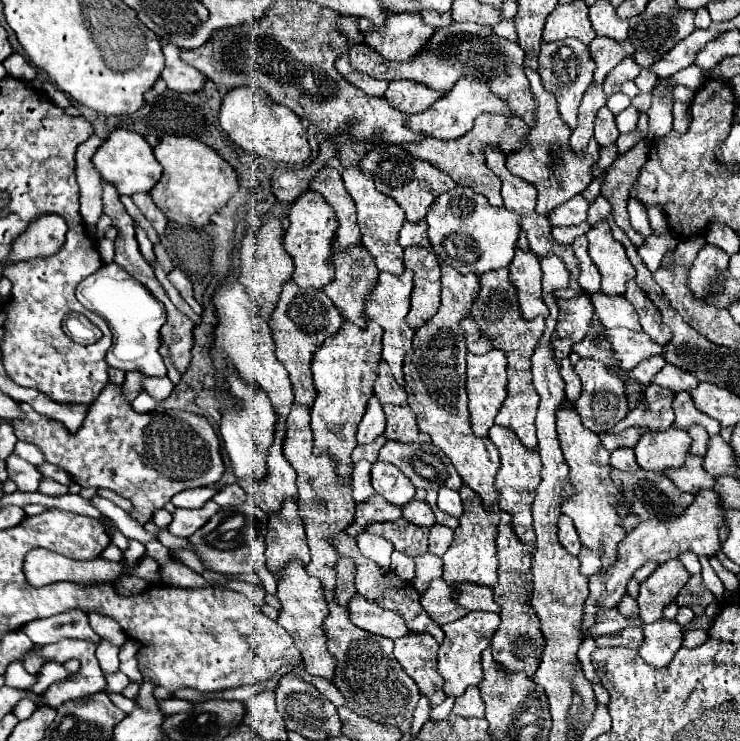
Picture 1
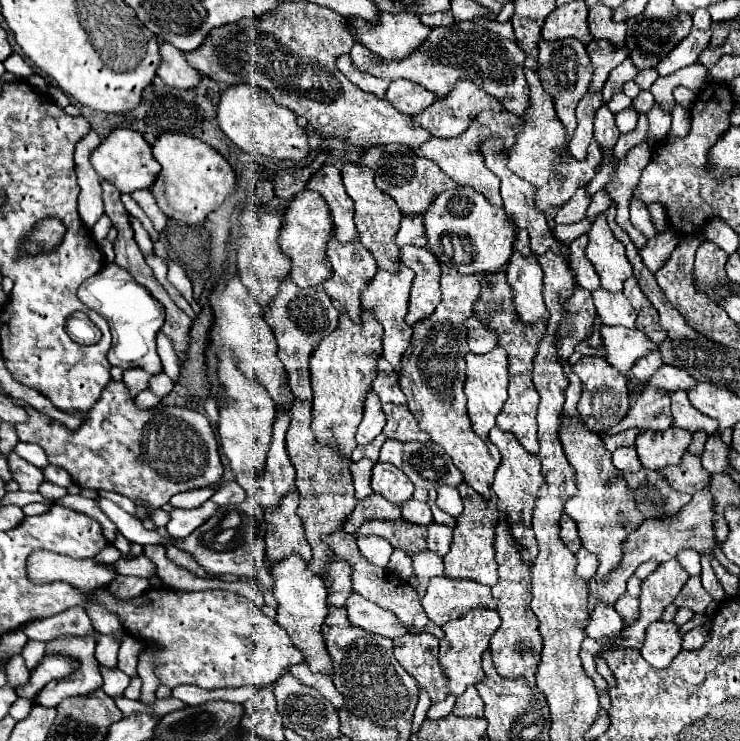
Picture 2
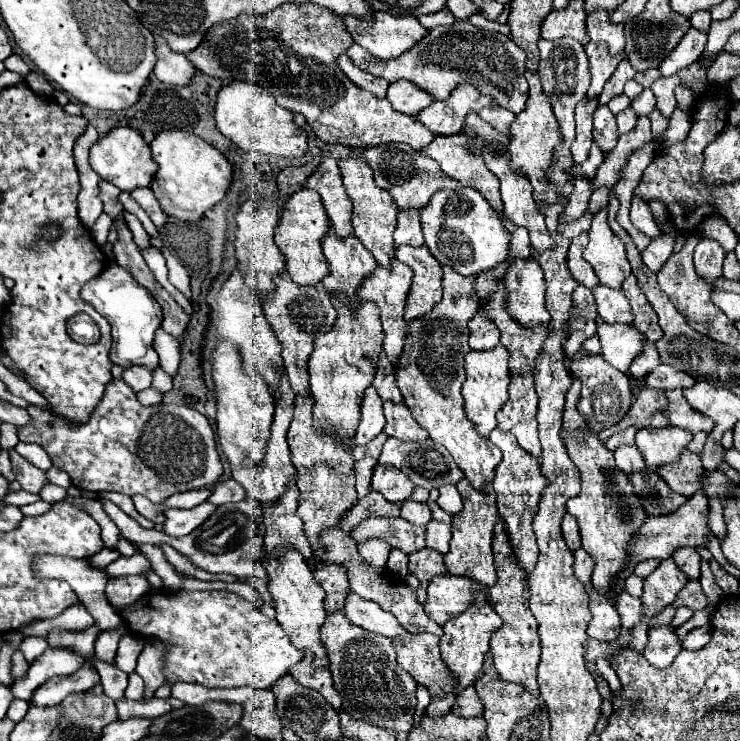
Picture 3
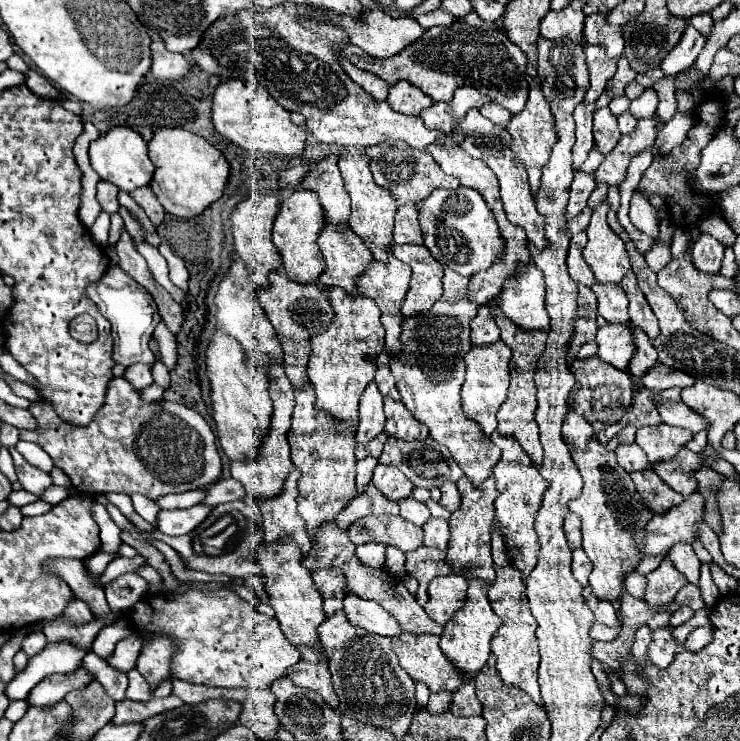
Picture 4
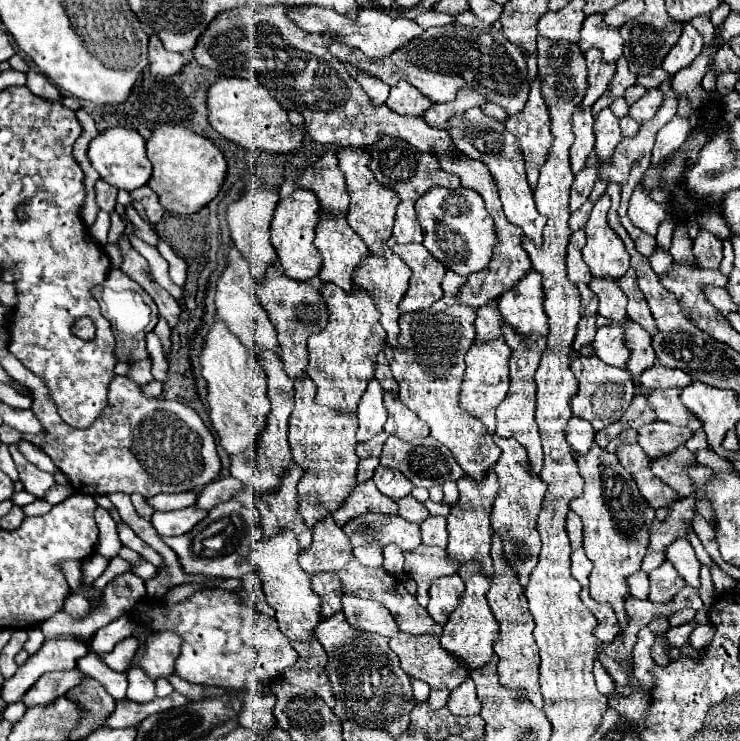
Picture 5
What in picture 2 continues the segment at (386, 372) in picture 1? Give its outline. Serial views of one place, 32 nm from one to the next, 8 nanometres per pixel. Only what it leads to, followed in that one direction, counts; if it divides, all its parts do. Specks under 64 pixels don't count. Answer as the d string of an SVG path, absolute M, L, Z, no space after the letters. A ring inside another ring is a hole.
M382 358L378 362L378 376L372 384L372 390L378 394L380 402L392 402L392 404L406 404L406 396L398 386L398 380L394 378L394 372L390 372L390 364Z

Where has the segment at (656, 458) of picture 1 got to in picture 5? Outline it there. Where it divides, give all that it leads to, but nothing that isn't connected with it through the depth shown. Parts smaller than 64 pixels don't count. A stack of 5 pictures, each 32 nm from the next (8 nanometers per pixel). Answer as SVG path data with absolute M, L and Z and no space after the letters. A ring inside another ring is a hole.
M654 422L638 430L638 444L648 454L650 460L656 460L656 458L672 454L690 436L692 436L690 428L672 426L666 422Z

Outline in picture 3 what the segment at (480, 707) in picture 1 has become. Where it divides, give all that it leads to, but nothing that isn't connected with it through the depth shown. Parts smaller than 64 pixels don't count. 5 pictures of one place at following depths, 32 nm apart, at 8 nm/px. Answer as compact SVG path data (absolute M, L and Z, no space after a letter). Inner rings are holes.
M470 686L456 696L456 704L452 708L452 714L466 716L466 718L468 716L482 716L482 708L484 706L482 706L482 700L476 694L476 688Z

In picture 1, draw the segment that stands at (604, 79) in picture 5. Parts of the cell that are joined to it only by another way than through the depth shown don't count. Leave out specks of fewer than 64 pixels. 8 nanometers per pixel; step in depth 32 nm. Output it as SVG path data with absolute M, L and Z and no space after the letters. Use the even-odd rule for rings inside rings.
M596 36L590 44L590 52L592 52L592 58L596 62L596 70L594 70L594 80L596 82L604 82L606 74L628 54L634 52L634 46L632 42L626 38L622 42L616 42L608 36Z

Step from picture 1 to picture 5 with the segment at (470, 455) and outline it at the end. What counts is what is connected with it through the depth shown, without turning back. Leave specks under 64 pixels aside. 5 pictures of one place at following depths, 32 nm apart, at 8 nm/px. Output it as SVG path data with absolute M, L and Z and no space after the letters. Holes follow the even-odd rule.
M447 270L443 281L443 296L426 312L412 312L400 316L400 346L384 348L384 354L390 358L390 368L398 380L400 400L428 424L430 436L444 444L460 468L474 482L484 480L490 468L500 458L500 448L494 444L492 436L486 432L480 420L462 412L458 394L464 378L464 356L474 342L474 308L454 300L458 290L464 286L467 277Z

